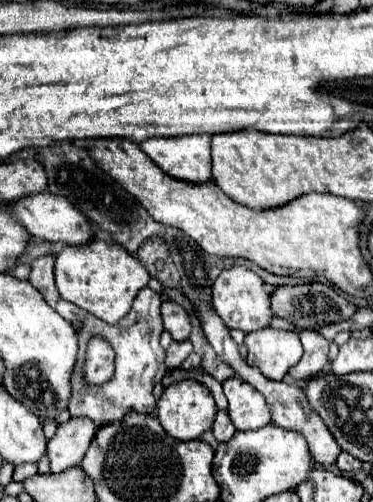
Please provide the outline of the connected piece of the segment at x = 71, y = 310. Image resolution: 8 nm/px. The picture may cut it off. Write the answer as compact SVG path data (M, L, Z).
M42 256L36 258L32 264L30 272L30 282L34 288L40 290L40 294L46 298L46 302L66 320L70 322L82 322L82 330L78 330L80 338L80 356L84 354L88 340L92 336L106 338L110 346L116 352L116 368L114 376L110 382L102 386L86 386L80 370L74 370L72 376L72 398L70 398L70 414L72 418L90 418L96 426L106 426L110 422L122 420L130 412L142 412L142 414L152 414L156 408L156 398L152 394L154 384L158 384L164 374L166 374L166 364L164 364L164 350L160 348L160 334L162 334L162 318L160 318L160 296L152 292L150 288L142 288L132 304L132 310L122 318L122 322L110 326L86 310L80 310L78 306L66 302L60 298L56 284L54 284L54 256Z

